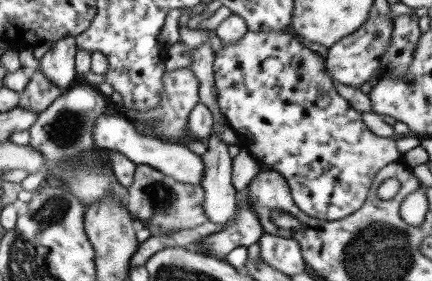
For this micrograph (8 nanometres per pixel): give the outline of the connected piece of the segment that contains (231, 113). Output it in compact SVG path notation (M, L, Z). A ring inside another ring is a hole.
M248 29L247 33L244 33L244 36L235 43L224 43L223 41L221 50L215 55L213 71L218 104L227 124L236 133L241 146L247 149L263 168L277 171L287 180L295 206L307 216L319 220L335 221L356 213L365 204L365 199L378 171L402 159L396 146L397 137L379 137L373 134L361 119L361 112L357 111L349 101L337 93L334 79L327 72L324 58L304 46L304 41L290 30L275 31L272 29L263 32Z

